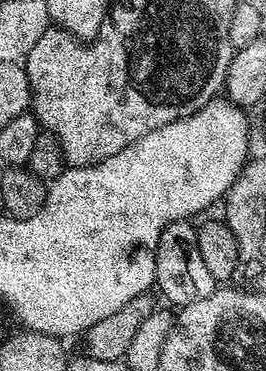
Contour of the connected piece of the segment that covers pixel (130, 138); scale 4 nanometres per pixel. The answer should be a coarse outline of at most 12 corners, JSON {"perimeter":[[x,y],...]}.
{"perimeter":[[50,28],[24,58],[31,110],[70,167],[153,129],[122,64]]}

